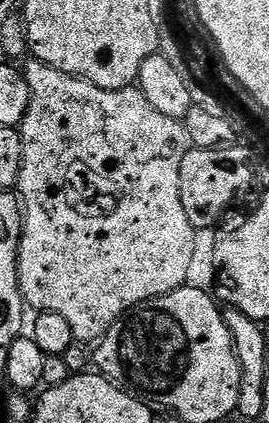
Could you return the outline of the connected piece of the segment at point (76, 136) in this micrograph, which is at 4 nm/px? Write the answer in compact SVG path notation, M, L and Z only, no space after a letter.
M35 59L29 60L22 72L30 87L30 107L18 126L22 139L22 171L18 197L22 202L22 228L20 231L20 250L18 251L18 279L20 293L24 297L25 306L36 308L36 311L57 313L66 319L72 328L73 338L80 343L99 342L128 310L155 297L166 295L170 291L181 288L192 269L192 260L196 257L196 237L198 231L190 223L186 215L186 207L182 207L182 191L180 190L180 172L182 159L190 148L188 133L184 130L183 121L175 121L159 111L140 93L139 88L103 89L94 83L84 81L80 77L72 77L68 73L58 71L54 67L44 65Z

